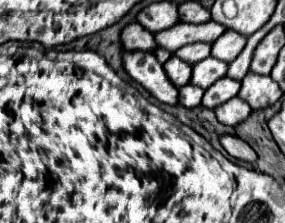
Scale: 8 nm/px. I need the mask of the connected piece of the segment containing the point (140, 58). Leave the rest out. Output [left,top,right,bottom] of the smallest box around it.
[124,52,178,106]

